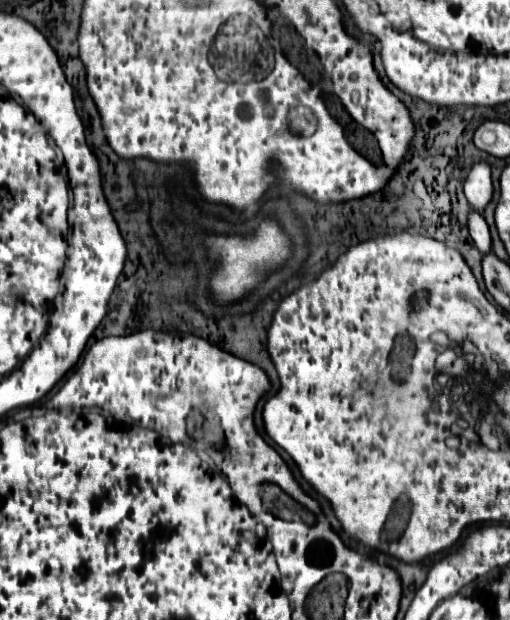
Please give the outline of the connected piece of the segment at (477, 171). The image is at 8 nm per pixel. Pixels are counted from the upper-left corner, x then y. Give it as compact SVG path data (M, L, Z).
M478 162L472 166L466 184L464 184L464 194L472 206L472 210L482 212L494 194L492 180L490 180L490 166L486 162Z

